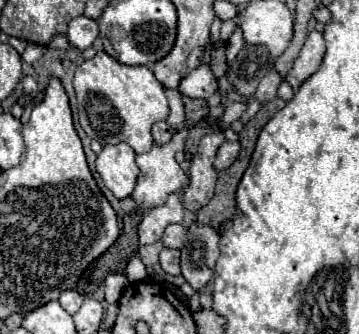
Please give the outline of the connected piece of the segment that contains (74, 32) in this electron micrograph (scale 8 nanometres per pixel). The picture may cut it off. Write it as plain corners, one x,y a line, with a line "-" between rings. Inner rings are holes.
76,17
70,21
68,25
68,41
78,47
78,49
86,49
94,43
94,39
98,37
98,23
94,19
88,17

